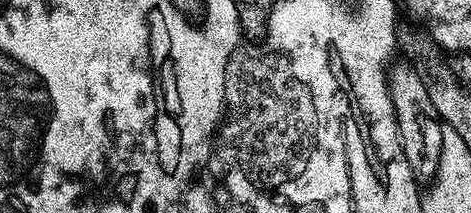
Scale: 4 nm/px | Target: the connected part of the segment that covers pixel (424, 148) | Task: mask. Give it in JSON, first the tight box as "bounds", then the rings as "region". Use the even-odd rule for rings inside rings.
{"bounds":[388,67,442,183],"region":[[[411,67],[393,68],[388,80],[388,90],[394,103],[394,115],[400,132],[402,151],[406,155],[406,163],[410,163],[410,171],[417,183],[432,183],[436,179],[438,163],[442,159],[442,127],[438,111],[430,103],[429,94],[421,79]]]}

